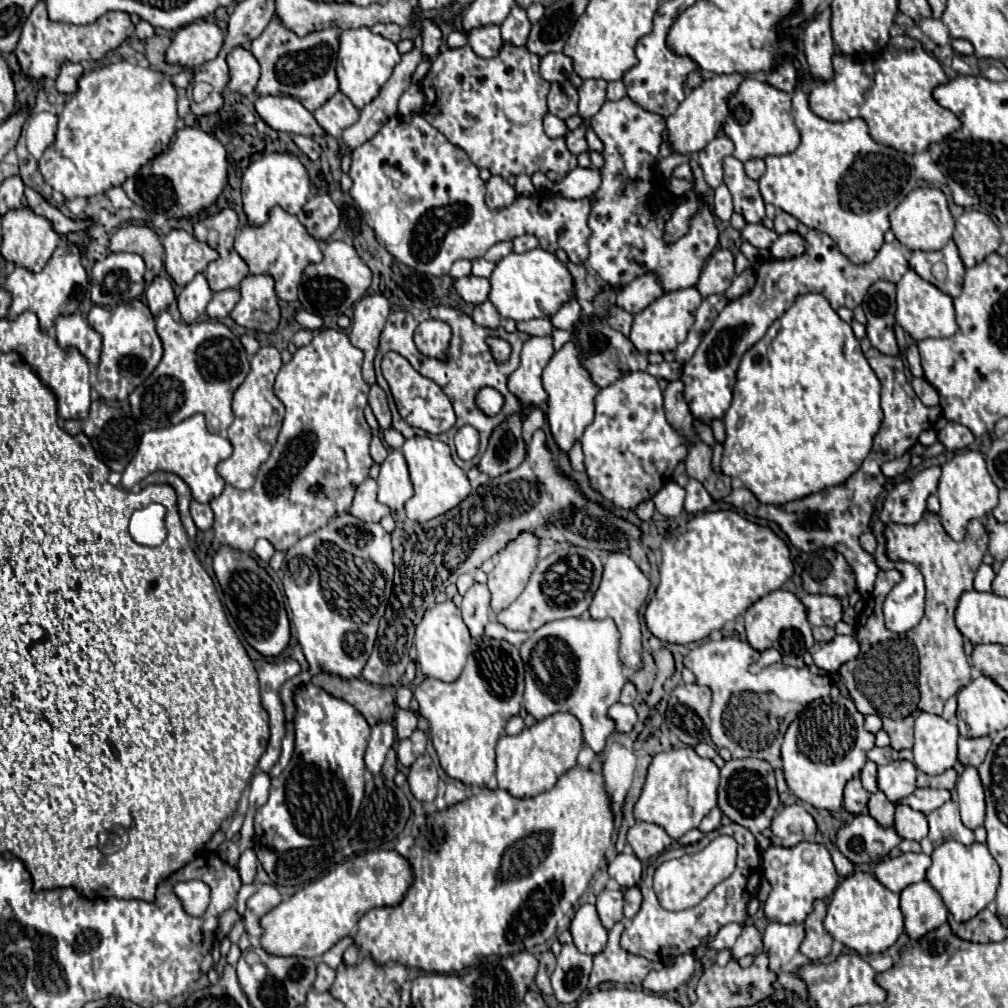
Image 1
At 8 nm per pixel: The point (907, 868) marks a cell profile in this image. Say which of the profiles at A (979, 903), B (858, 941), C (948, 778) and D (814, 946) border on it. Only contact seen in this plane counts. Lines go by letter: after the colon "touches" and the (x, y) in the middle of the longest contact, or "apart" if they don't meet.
A: touches (928, 867)
B: touches (883, 884)
C: apart
D: apart

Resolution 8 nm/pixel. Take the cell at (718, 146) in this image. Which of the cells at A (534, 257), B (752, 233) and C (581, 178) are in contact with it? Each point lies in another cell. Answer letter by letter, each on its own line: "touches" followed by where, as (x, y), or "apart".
A: apart
B: apart
C: apart

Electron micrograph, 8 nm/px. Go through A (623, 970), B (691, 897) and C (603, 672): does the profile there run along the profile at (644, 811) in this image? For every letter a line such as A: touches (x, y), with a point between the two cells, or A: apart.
A: apart
B: apart
C: apart

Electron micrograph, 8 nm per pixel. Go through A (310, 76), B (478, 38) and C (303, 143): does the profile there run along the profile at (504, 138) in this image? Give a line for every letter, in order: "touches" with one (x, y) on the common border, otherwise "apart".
A: apart
B: touches (484, 57)
C: apart

